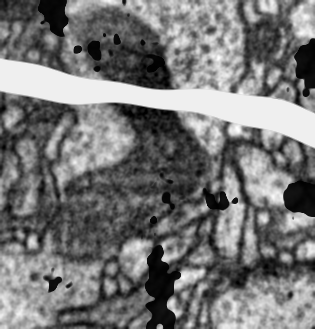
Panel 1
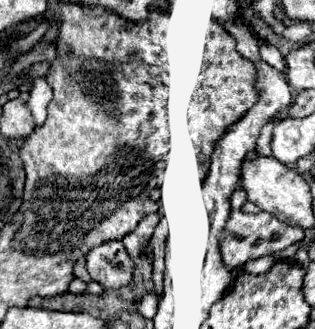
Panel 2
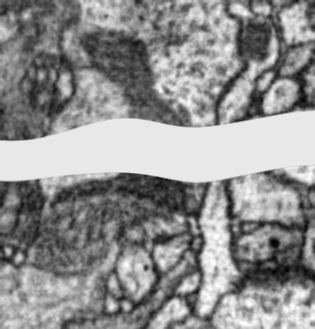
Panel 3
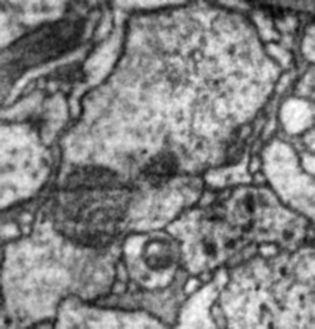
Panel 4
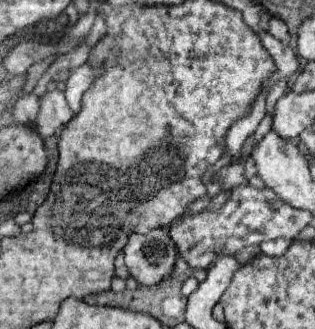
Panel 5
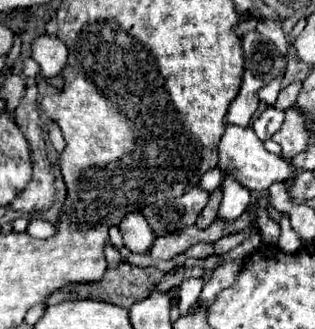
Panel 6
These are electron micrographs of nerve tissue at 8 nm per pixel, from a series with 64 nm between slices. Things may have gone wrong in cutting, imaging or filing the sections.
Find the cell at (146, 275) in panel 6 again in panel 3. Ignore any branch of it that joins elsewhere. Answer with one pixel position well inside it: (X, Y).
(124, 326)

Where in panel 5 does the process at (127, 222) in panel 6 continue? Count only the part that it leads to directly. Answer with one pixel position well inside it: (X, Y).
(150, 258)

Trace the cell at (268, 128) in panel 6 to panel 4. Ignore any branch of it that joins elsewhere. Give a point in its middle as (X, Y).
(297, 114)

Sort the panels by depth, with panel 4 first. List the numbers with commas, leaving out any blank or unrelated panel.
4, 5, 2, 3, 1, 6

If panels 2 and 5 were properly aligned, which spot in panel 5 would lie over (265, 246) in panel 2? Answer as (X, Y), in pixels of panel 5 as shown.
(278, 225)

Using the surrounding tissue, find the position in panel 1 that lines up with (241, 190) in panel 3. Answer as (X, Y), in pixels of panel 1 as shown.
(254, 167)

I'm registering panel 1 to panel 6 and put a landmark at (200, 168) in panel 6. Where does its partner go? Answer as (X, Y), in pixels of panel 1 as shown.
(201, 175)

